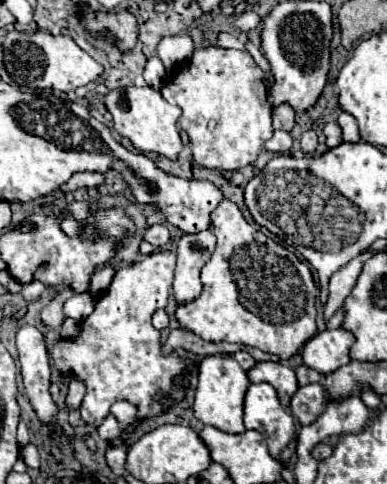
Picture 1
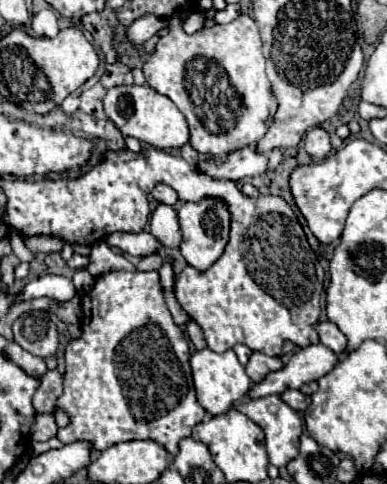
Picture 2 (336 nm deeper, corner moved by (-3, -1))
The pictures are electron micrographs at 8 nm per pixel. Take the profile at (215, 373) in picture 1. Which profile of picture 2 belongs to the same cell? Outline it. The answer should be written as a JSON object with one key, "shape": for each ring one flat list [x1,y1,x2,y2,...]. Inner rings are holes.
{"shape":[[212,349,196,351,190,357,190,365,192,365,192,379,194,379,194,389,196,389,198,403,210,415,226,413,238,399,242,399,248,393,248,389,252,385,252,381,244,373,242,363,238,361,238,357,236,357,236,353,232,349,228,349,224,353,214,353]]}

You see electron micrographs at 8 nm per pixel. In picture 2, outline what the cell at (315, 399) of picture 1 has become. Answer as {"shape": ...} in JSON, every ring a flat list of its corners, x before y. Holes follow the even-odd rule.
{"shape":[[290,389,290,391,282,393,280,397,282,397,284,403,288,403,288,405,290,405,292,409,296,409,296,411,304,411,304,409,310,405,310,397,308,397,308,395,302,395,302,393,296,391,296,389]]}

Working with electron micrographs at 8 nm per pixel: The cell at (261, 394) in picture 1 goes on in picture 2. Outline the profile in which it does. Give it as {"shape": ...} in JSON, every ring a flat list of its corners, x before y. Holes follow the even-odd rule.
{"shape":[[268,395,260,399,244,399,238,405,238,411,248,415,254,423,258,423,266,435,266,451,268,459,276,467,284,467,288,461,298,457,298,445,300,445,300,435,302,435,302,421,298,411,288,407,278,395]]}

